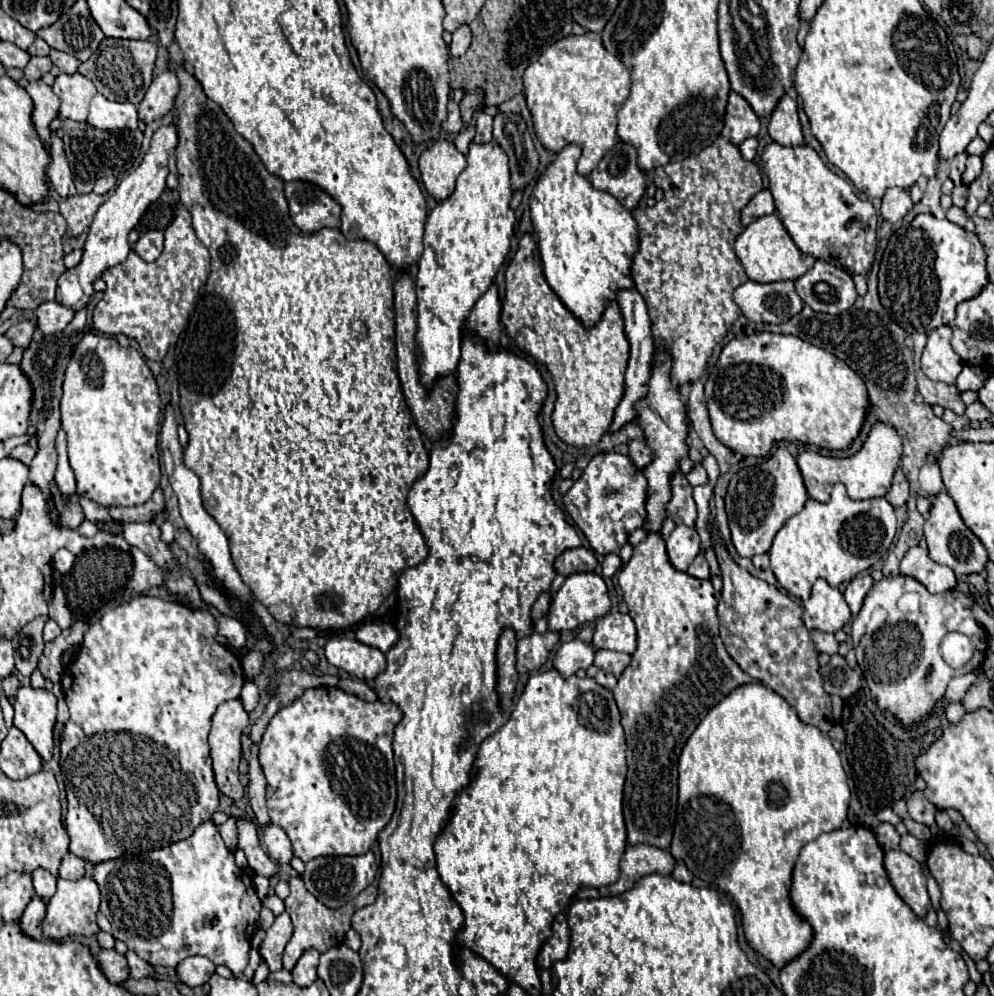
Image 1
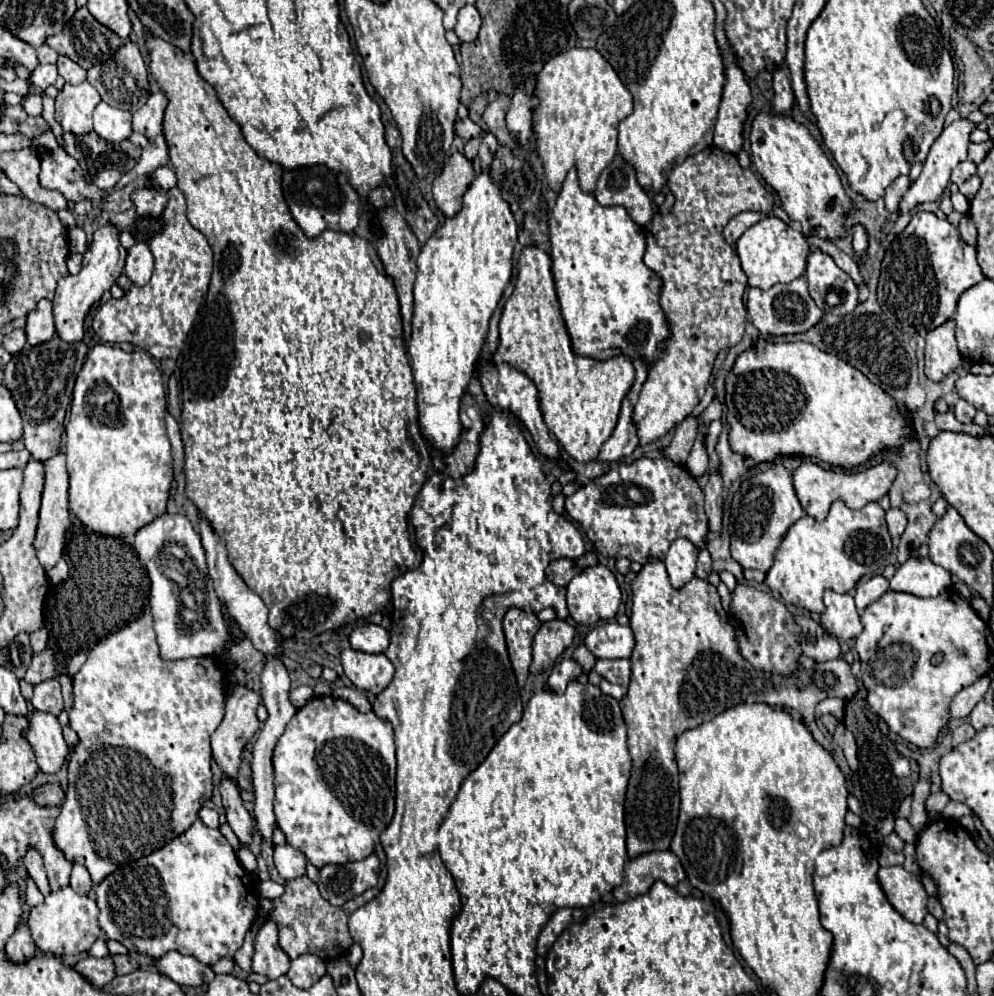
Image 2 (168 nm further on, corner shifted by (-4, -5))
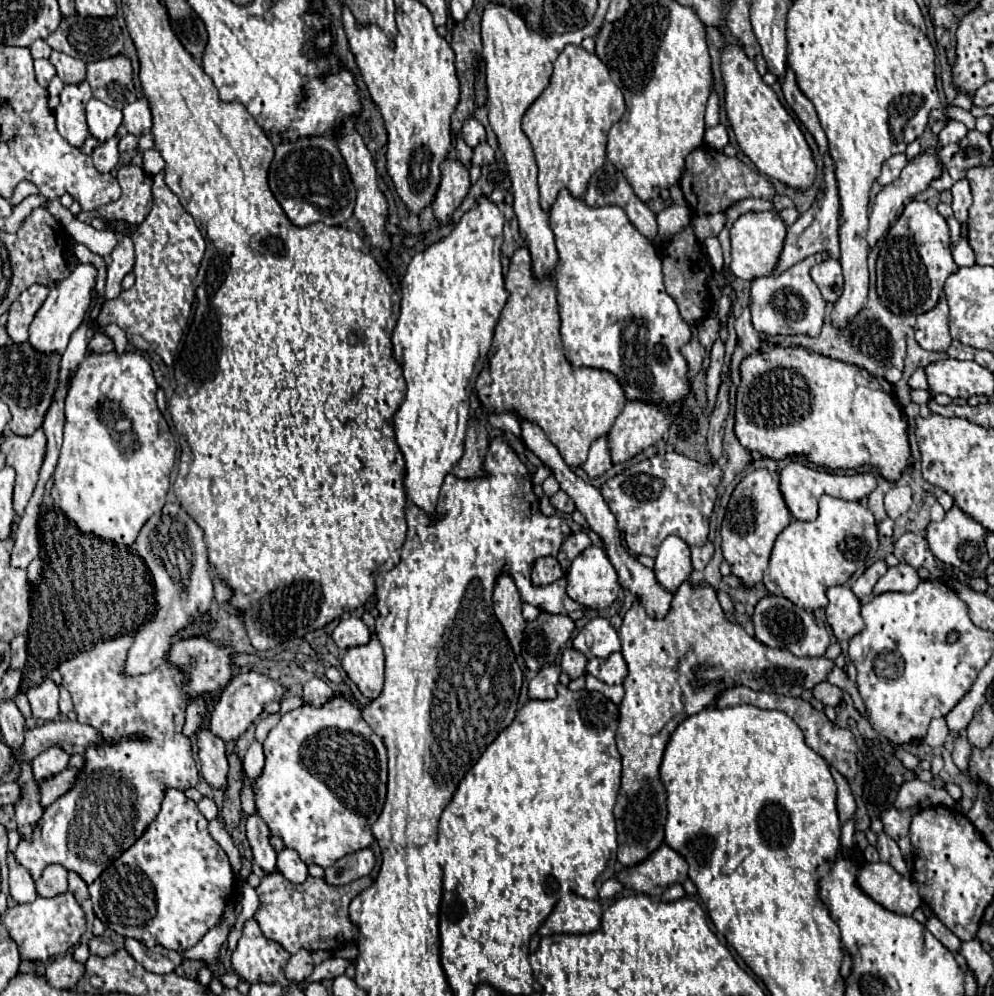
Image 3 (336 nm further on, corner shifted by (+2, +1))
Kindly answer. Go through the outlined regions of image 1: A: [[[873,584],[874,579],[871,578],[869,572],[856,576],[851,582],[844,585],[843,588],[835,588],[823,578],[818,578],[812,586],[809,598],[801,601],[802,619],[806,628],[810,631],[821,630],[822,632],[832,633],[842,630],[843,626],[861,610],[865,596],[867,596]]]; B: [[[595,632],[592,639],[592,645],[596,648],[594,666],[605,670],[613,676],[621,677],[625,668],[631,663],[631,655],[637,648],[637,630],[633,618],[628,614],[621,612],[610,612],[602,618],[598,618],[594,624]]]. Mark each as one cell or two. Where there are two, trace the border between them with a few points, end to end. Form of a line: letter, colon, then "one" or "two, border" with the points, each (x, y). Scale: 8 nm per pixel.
A: two, border (841, 588), (841, 595), (852, 617)
B: two, border (596, 649), (612, 649), (630, 655)

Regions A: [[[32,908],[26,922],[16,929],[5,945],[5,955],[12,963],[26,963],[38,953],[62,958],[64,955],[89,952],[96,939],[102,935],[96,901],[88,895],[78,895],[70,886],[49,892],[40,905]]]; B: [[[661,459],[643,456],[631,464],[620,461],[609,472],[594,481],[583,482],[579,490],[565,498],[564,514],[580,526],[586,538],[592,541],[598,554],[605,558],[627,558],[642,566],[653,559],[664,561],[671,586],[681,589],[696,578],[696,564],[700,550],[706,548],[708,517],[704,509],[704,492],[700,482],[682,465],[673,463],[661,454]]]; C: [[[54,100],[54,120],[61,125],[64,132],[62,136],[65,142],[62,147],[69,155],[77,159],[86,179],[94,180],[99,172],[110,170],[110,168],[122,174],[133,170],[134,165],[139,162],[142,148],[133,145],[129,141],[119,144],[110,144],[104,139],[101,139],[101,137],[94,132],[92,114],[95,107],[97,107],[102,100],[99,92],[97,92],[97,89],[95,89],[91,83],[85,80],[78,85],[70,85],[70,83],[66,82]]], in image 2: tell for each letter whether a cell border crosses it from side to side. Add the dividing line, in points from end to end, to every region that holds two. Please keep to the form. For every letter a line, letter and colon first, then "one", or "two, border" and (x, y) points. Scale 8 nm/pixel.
A: two, border (26, 922), (25, 925), (28, 932), (39, 952)
B: two, border (700, 549), (686, 538), (678, 537), (668, 547), (664, 560)
C: two, border (64, 132), (68, 131), (78, 135), (93, 132)

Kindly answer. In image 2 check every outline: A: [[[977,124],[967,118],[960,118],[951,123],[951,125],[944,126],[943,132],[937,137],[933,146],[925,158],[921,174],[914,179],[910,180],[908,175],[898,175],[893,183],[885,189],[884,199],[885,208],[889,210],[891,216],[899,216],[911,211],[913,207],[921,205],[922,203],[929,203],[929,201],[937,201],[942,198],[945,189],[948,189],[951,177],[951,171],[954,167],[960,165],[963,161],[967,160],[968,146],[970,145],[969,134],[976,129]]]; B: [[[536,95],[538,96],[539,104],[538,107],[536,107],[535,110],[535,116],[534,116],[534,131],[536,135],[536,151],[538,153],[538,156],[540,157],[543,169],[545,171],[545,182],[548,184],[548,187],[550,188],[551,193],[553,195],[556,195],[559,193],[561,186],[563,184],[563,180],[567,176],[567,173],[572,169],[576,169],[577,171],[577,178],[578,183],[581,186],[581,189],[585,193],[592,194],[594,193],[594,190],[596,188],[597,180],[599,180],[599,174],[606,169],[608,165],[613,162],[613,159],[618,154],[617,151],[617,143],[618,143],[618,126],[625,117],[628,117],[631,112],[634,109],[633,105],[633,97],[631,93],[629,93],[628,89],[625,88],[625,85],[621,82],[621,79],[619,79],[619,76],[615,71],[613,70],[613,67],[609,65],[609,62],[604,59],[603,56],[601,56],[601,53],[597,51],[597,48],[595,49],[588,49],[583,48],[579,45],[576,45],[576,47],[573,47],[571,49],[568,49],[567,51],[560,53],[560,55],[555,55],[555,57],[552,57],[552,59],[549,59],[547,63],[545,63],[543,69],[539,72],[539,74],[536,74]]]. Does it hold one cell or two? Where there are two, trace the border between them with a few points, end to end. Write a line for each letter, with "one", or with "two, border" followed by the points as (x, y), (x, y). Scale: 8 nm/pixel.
A: two, border (911, 181), (900, 198), (895, 215)
B: one

